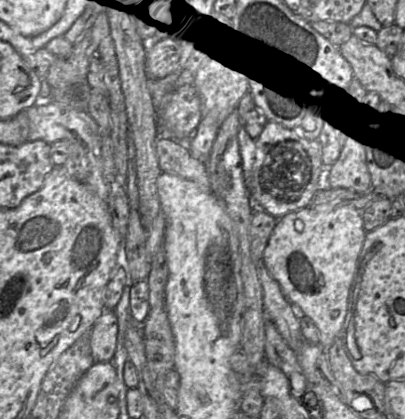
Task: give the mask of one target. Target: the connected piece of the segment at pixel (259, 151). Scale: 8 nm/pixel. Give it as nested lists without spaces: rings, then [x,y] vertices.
[[[268,121],[255,139],[255,144],[255,163],[249,187],[257,204],[277,219],[308,207],[318,190],[318,181],[325,169],[319,141],[305,139],[294,130]]]

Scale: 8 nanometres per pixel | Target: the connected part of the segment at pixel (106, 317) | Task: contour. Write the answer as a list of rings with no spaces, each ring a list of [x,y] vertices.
[[[106,309],[90,332],[90,346],[95,363],[111,361],[117,347],[117,335],[117,316],[114,310]]]

